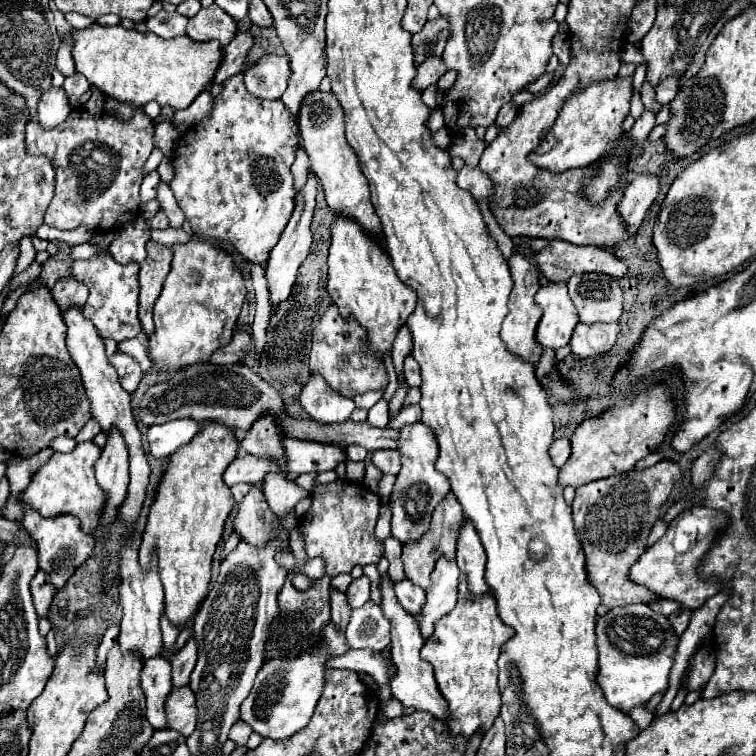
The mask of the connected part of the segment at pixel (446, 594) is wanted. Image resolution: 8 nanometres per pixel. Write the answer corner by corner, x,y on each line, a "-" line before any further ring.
441,557
439,563
435,565
435,571
431,573
431,583
427,587
427,601
417,619
419,631
425,641
433,635
435,621
455,607
457,579
459,579
457,563

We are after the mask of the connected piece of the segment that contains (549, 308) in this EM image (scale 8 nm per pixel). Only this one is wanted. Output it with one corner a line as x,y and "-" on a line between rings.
563,281
543,285
535,295
535,303
543,309
543,319
537,327
537,341
551,349
565,347
579,323
567,285

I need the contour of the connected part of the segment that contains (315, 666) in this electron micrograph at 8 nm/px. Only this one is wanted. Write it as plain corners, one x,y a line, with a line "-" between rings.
329,623
323,629
321,643
313,651
303,653
295,659
269,659
269,661
265,661
261,671
257,673
255,685
253,685
247,701
243,701
241,719
245,723
249,723
251,729
257,731
261,737
269,737
275,741
289,739
291,735
295,735
297,731
307,727
309,719
313,717
315,705
317,705
321,691
323,691
323,685
325,685
325,679
323,679
325,661
329,657
345,653
347,649
349,649
349,645
345,641
345,635

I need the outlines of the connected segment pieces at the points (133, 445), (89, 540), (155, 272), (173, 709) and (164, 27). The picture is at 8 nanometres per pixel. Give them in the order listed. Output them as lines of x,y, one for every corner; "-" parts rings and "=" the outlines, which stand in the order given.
67,309
63,313
63,321
67,325
67,349
71,353
71,359
75,361
75,365
81,371
81,381
91,405
91,417
101,425
101,431
105,435
109,435
113,429
121,431
127,449
129,449
129,487
127,487
127,499
123,501
121,509
119,509
119,517
123,519
123,525
127,527
127,531
131,531
131,523
135,523
135,519
139,519
139,507
143,505
145,499
145,491
149,485
149,475
151,475
151,467
147,463
147,455
143,451
143,439
141,439
141,431
133,419
131,413
131,395
119,385
117,379
117,371
115,367
111,367
107,355
105,355
105,345
103,339
99,339
99,333
95,331
95,325
83,317
81,309
=
23,505
23,511
25,511
25,517
21,523
27,531
31,531
35,545
39,549
39,569
49,573
55,589
61,589
67,583
67,579
75,573
75,569
91,557
95,539
79,529
79,519
75,519
73,515
59,515
59,517
45,519
45,517
39,517
27,505
=
155,241
147,243
147,259
141,263
141,273
139,273
139,285
141,285
139,319
147,339
153,333
153,305
161,295
163,281
171,269
171,259
173,253
169,247
=
189,687
171,689
169,699
165,703
167,713
167,727
173,731
183,733
185,737
195,731
197,725
197,707
195,707
195,695
=
159,11
157,15
149,17
145,21
147,31
163,37
163,39
171,39
171,37
179,37
185,35
185,25
187,25
187,17
179,15
179,13
167,13
167,11

